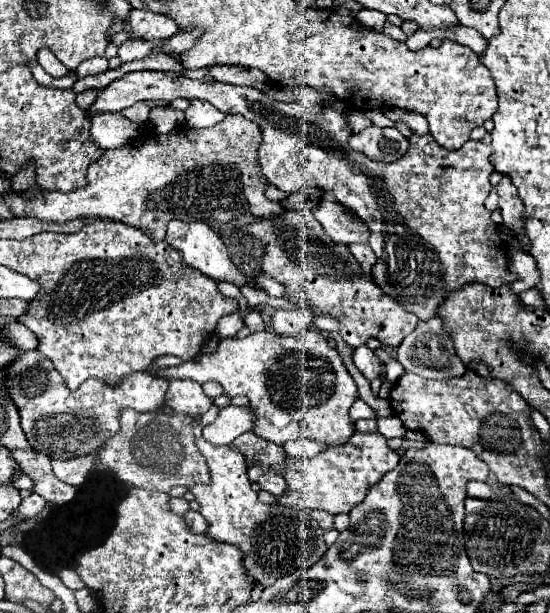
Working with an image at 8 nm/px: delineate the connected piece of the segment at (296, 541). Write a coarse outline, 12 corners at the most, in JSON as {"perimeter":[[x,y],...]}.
{"perimeter":[[203,438],[189,492],[209,540],[267,588],[327,552],[307,512],[261,504],[243,456]]}

